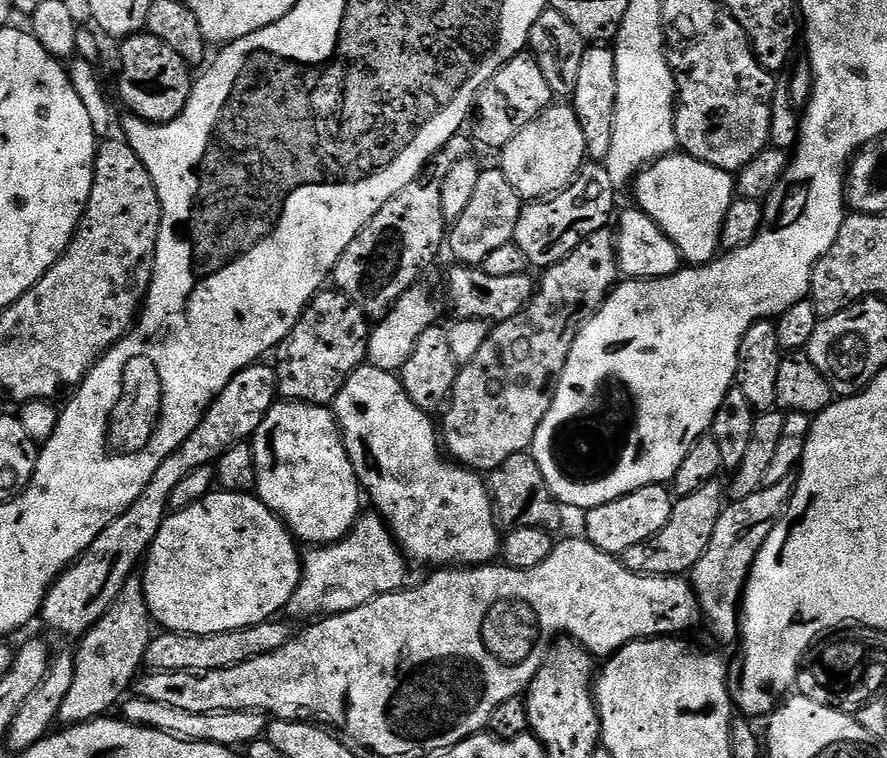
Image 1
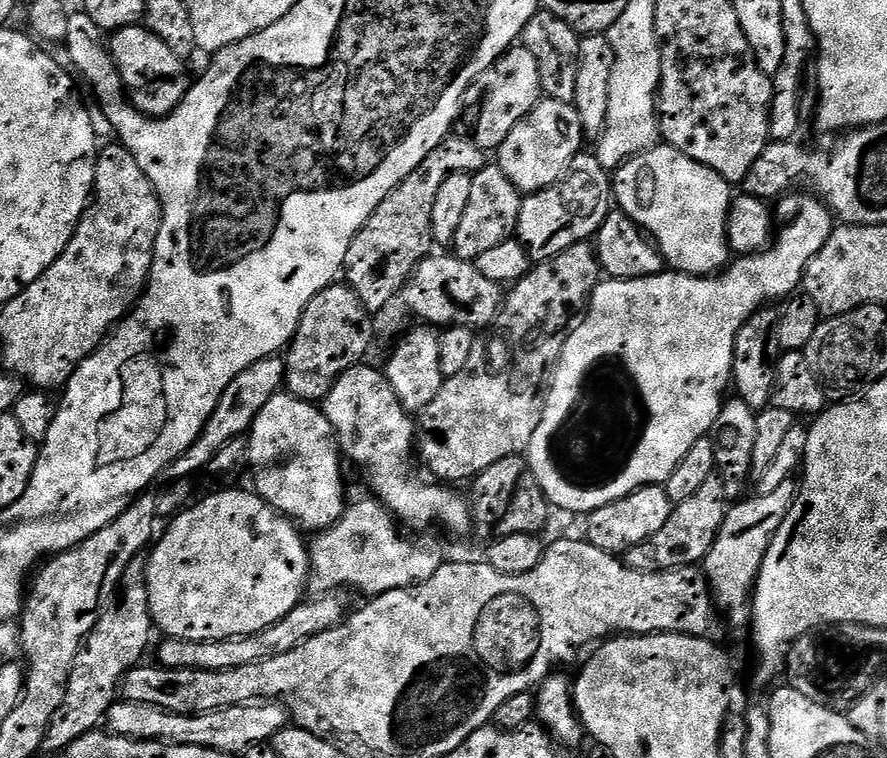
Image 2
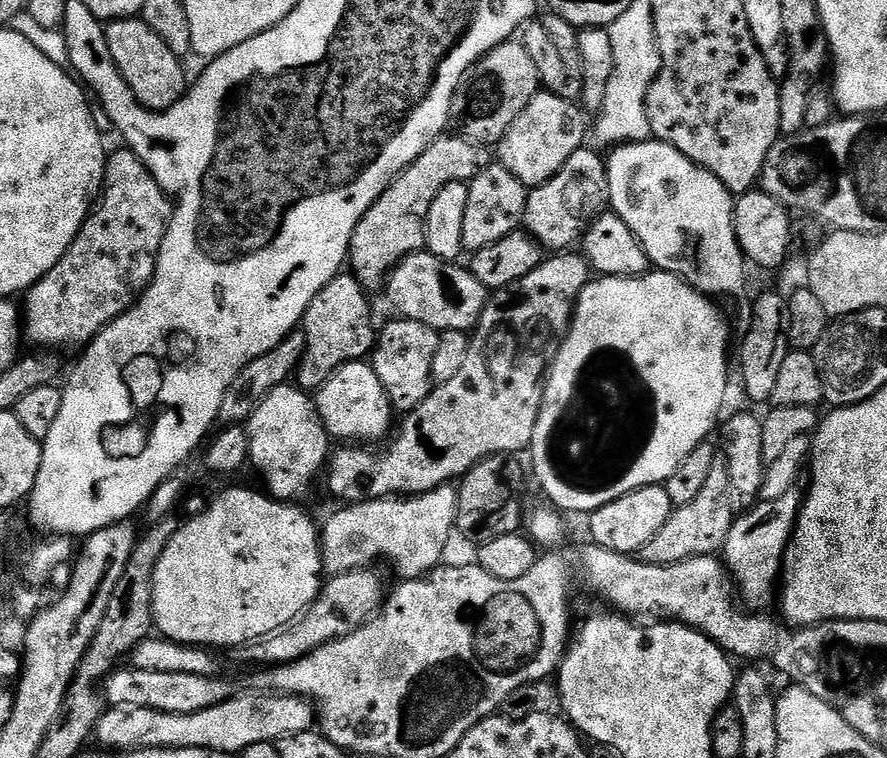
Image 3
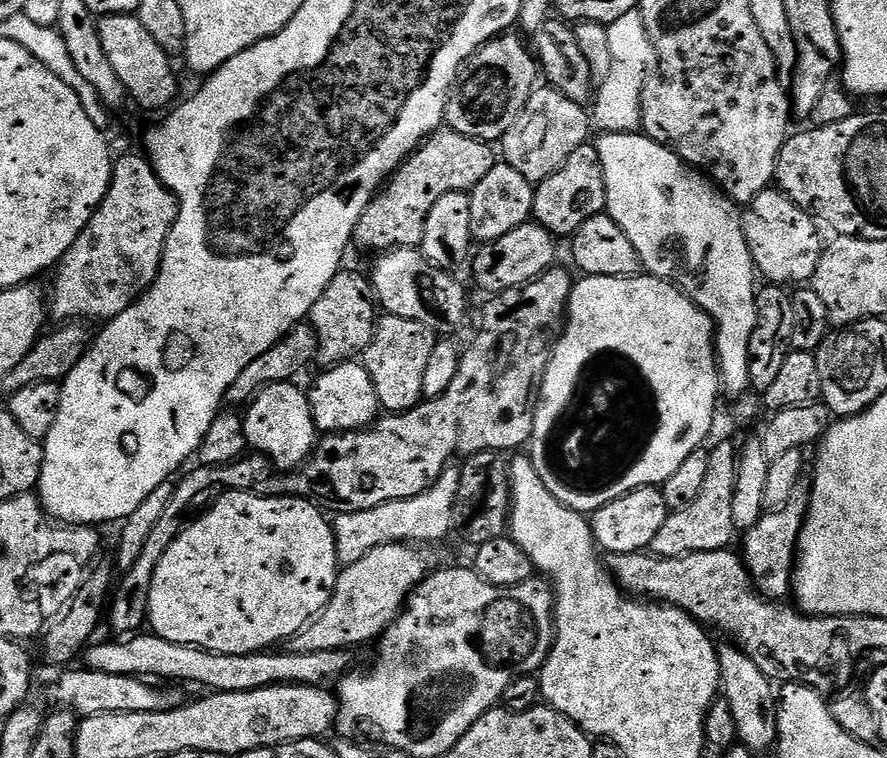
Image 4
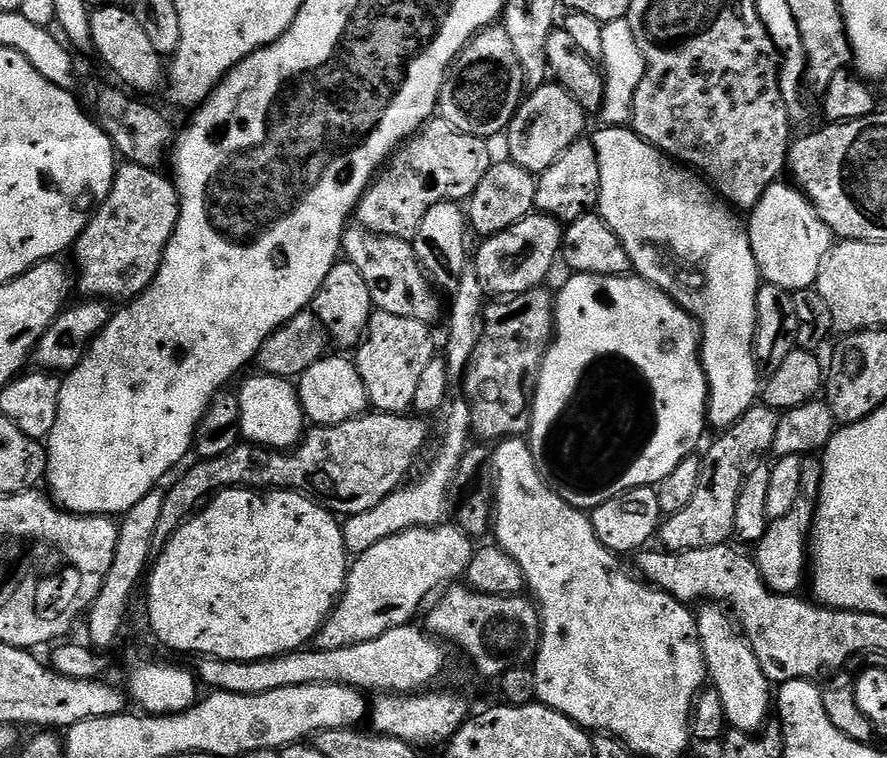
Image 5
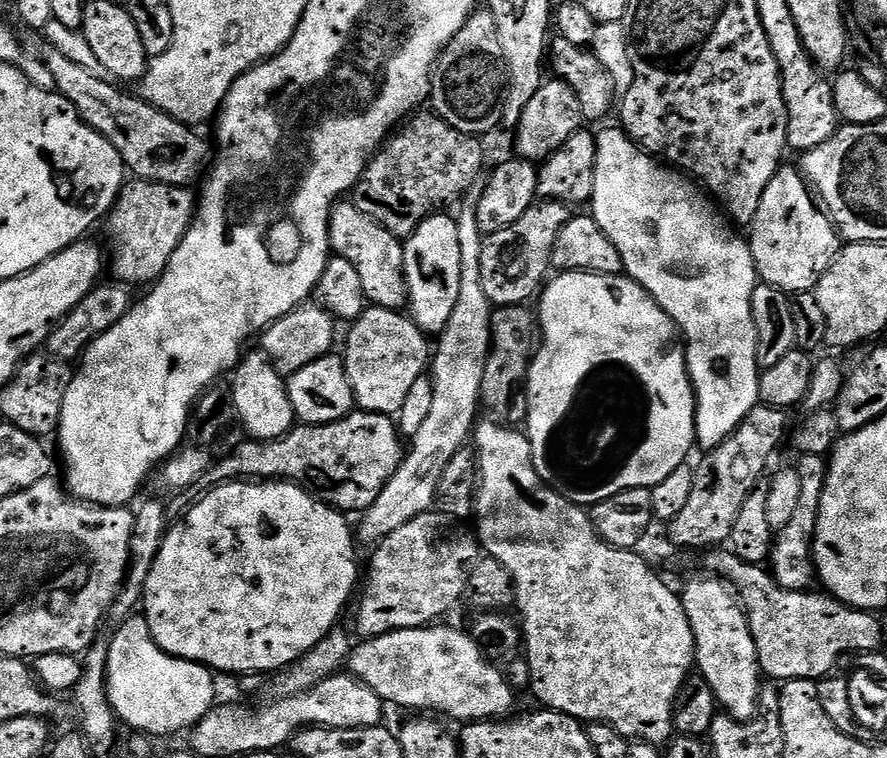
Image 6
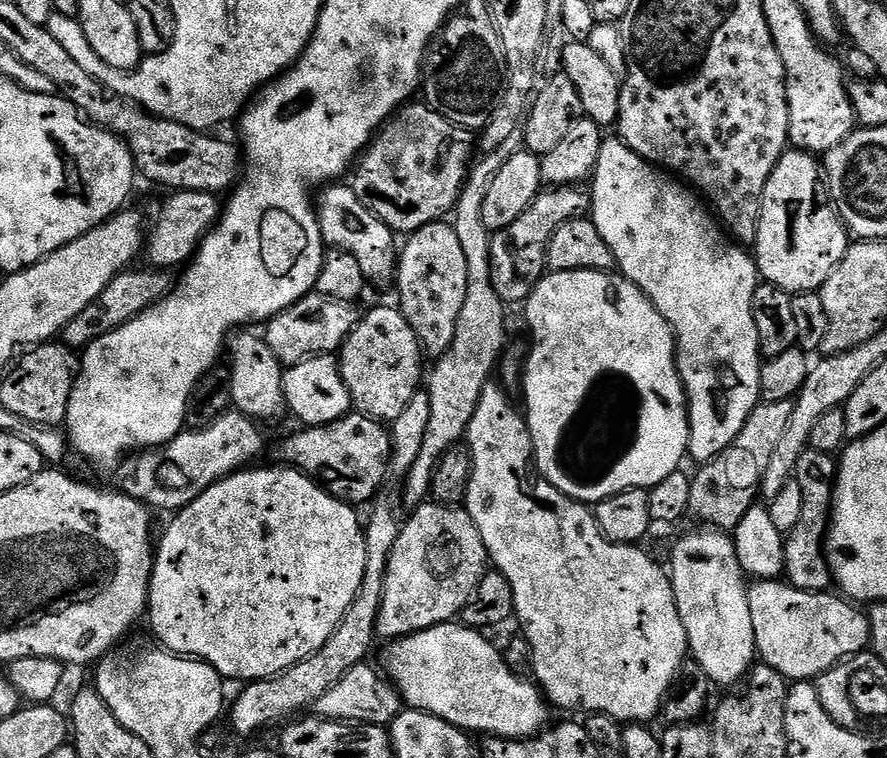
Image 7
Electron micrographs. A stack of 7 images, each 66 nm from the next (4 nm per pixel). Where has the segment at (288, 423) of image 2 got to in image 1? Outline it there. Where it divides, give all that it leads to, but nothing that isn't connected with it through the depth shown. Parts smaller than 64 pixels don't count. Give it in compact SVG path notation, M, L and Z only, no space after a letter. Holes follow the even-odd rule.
M277 402L272 405L266 418L262 418L262 426L258 426L250 443L256 459L255 495L284 521L297 541L305 540L305 545L308 546L323 546L336 544L343 536L348 535L362 515L362 489L350 462L350 454L344 445L340 424L336 421L335 411L331 407Z

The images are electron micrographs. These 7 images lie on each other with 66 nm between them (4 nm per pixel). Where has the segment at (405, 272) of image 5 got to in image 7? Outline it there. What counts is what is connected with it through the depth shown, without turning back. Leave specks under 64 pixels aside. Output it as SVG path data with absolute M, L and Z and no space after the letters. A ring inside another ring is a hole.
M333 183L331 186L325 187L320 194L320 200L318 196L314 207L325 245L338 252L354 254L358 266L362 266L362 274L369 285L391 285L396 279L398 263L397 237L392 228L386 226L386 222L382 222L382 218L370 214L370 210L366 210L366 206L362 206L362 202L358 202L358 194L354 194L354 190L347 183Z

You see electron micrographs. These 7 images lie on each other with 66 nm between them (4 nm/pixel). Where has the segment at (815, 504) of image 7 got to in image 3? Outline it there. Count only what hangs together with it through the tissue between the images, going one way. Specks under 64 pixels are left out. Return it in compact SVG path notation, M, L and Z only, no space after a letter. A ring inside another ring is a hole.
M799 487L791 488L782 498L760 500L749 512L739 513L730 526L730 534L722 549L724 567L734 581L735 591L743 607L753 614L765 611L768 603L778 596L778 577L782 572L784 551L788 539L800 517L802 492Z

